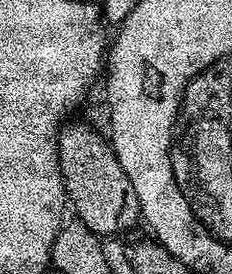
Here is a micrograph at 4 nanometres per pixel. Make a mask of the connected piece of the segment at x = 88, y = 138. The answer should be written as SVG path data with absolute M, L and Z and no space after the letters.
M84 124L65 125L59 131L58 159L69 203L139 202L128 174L115 156L113 146L102 135Z

